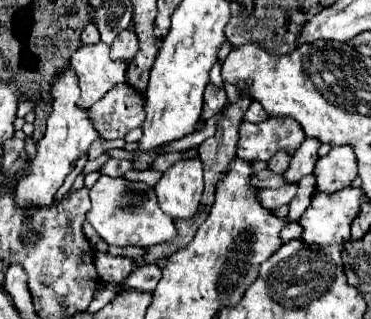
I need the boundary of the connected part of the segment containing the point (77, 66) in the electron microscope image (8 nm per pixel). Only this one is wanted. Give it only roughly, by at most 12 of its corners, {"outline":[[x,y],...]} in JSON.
{"outline":[[81,46],[71,56],[79,108],[87,110],[125,82],[127,64],[109,46]]}

